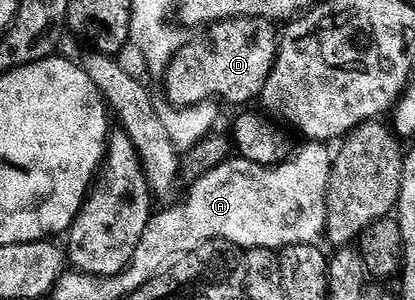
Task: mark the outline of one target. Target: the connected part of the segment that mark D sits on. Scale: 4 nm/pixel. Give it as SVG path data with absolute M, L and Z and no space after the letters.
M239 16L238 18L234 18L233 20L221 20L209 27L207 29L208 32L208 40L204 40L201 44L190 44L188 43L181 47L180 51L176 53L176 57L172 59L172 65L168 68L166 73L166 81L168 80L168 88L173 92L176 96L181 96L181 101L184 102L208 102L215 98L217 101L225 100L228 104L244 104L240 106L248 106L252 99L263 97L264 87L266 86L266 82L270 78L270 74L274 70L274 66L276 65L276 55L280 53L280 41L281 37L276 36L276 28L277 25L273 23L271 20L267 20L266 18L254 18L253 16Z

